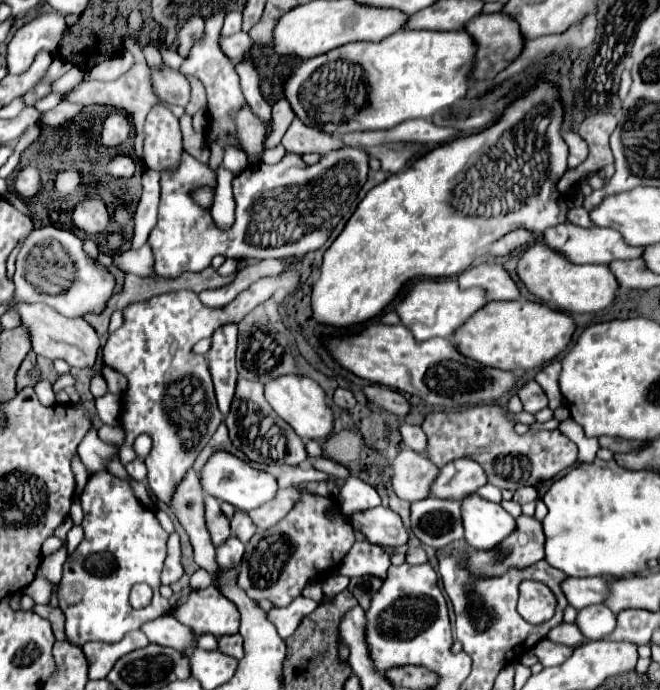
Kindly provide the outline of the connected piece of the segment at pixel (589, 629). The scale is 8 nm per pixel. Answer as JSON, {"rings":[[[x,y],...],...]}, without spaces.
{"rings":[[[587,605],[577,611],[575,625],[587,639],[595,641],[615,629],[615,613],[603,605]]]}

